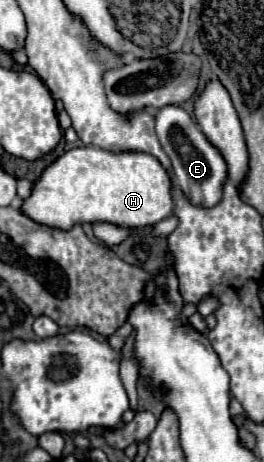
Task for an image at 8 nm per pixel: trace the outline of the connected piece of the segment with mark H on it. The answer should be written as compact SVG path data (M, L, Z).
M77 147L65 151L57 157L49 167L43 169L41 177L33 183L33 191L27 199L21 201L23 211L35 219L35 223L43 223L47 227L59 227L69 231L75 223L113 223L125 229L133 227L149 227L157 221L169 217L173 213L171 199L171 179L163 165L147 153L111 153L99 147Z

